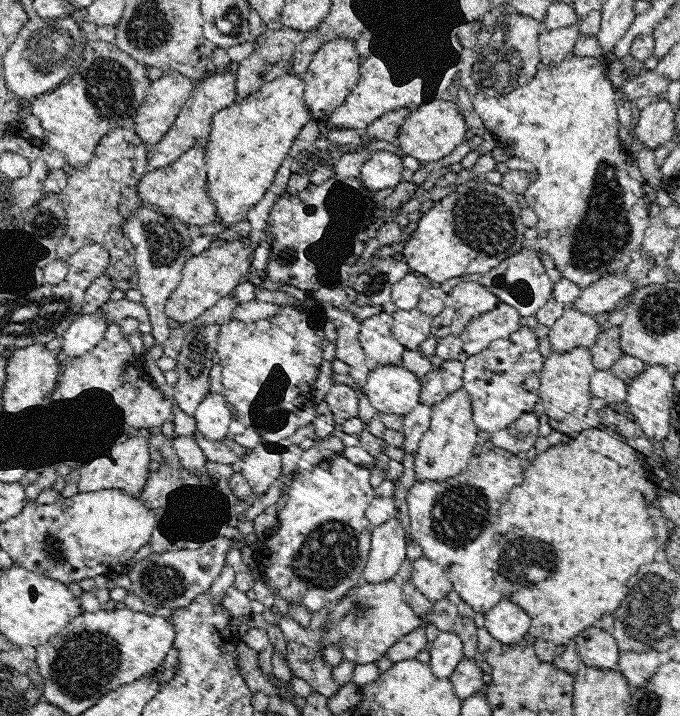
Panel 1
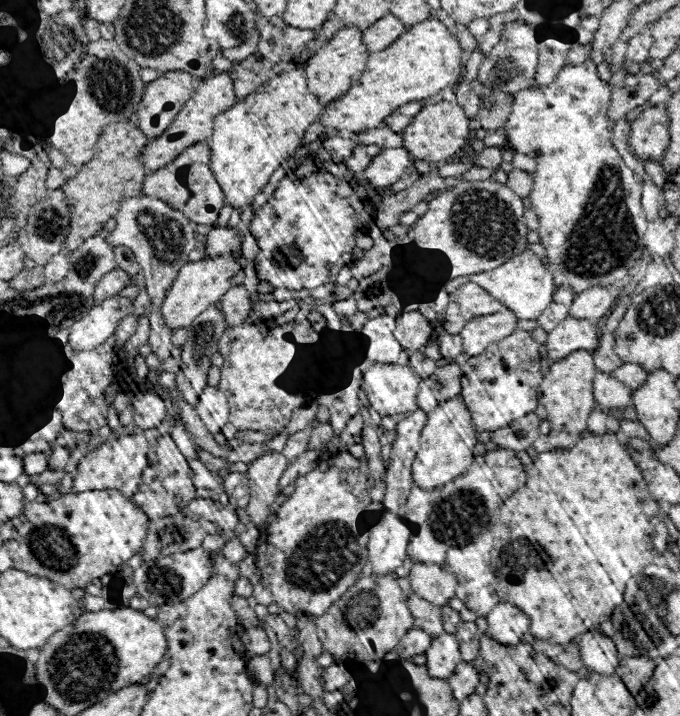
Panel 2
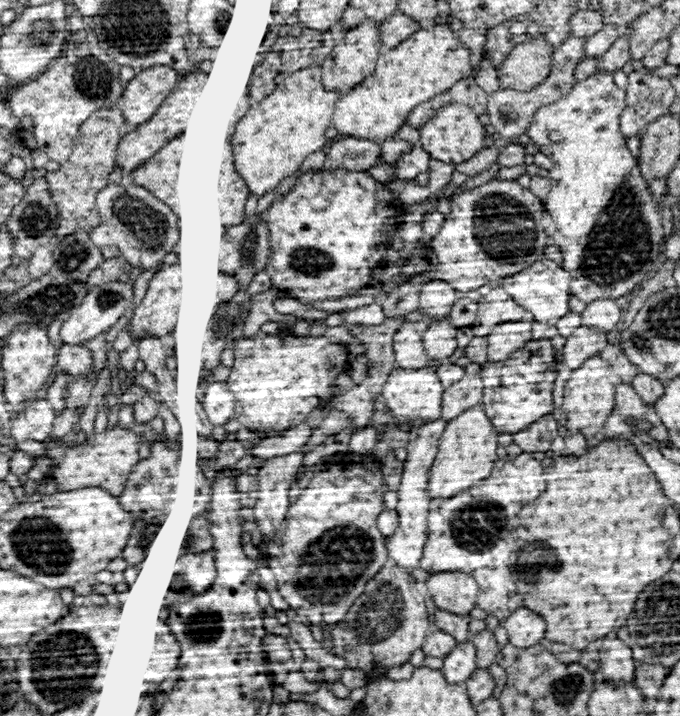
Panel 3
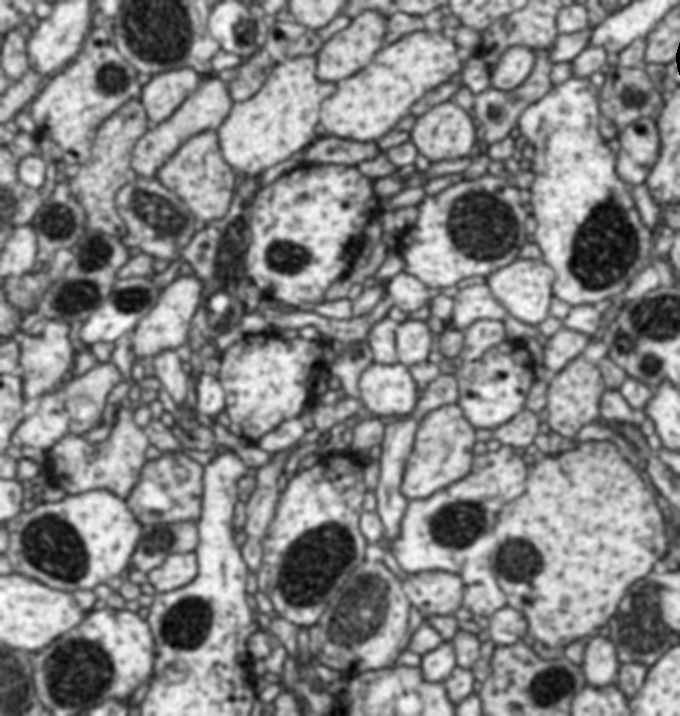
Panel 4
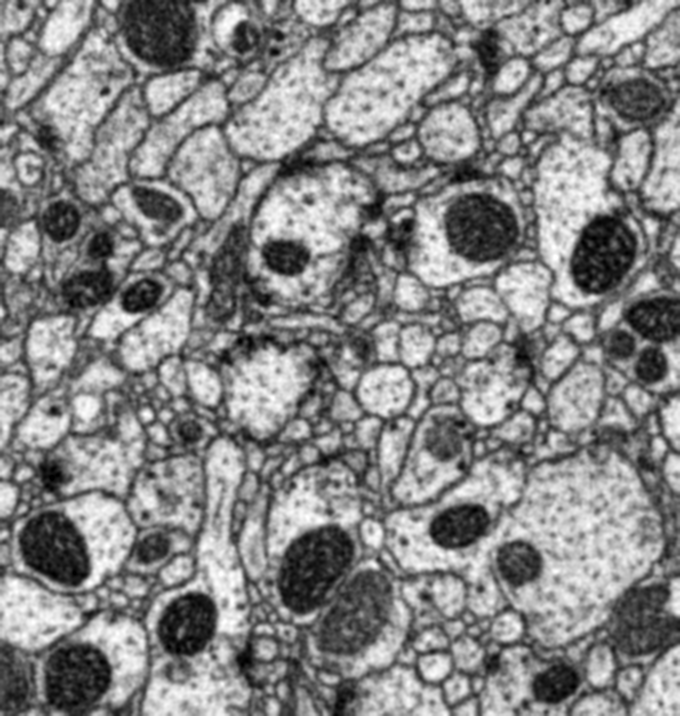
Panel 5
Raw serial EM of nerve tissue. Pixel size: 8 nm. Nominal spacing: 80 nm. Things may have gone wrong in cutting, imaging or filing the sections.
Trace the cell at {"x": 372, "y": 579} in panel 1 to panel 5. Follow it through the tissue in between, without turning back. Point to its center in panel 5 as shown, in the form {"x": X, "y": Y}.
{"x": 397, "y": 434}

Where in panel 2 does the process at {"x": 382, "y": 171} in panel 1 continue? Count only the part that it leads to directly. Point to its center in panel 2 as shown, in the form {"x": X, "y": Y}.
{"x": 389, "y": 166}

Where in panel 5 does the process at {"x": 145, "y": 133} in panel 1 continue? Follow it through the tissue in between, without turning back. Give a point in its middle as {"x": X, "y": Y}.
{"x": 163, "y": 93}

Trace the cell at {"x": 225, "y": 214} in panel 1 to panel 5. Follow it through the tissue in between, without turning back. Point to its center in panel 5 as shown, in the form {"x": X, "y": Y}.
{"x": 285, "y": 116}

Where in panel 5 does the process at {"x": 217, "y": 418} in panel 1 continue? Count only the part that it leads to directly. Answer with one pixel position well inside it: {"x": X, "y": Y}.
{"x": 205, "y": 384}

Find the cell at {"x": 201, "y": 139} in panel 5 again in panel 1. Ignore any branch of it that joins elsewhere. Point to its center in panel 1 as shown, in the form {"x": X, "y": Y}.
{"x": 179, "y": 191}

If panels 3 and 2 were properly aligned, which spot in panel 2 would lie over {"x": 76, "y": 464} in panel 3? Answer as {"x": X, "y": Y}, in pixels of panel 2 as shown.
{"x": 86, "y": 466}

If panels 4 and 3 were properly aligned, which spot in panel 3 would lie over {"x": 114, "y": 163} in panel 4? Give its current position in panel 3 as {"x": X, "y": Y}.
{"x": 95, "y": 159}

